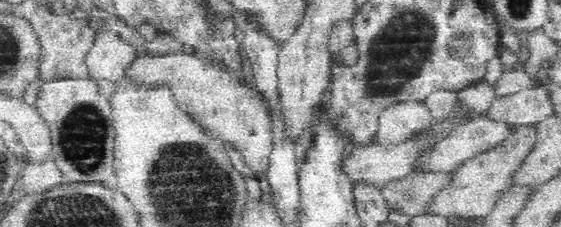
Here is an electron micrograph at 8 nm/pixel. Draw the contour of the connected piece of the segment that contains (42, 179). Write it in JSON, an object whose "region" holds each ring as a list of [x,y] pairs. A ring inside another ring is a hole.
{"region":[[[48,158],[41,163],[28,163],[22,167],[20,180],[26,188],[24,194],[43,193],[66,182],[66,178],[60,172],[58,163],[53,158]]]}

